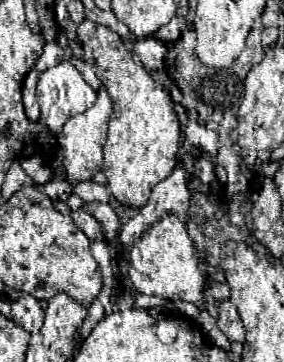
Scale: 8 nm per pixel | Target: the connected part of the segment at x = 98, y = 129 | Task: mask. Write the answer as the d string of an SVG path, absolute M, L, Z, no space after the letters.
M104 88L98 90L96 102L84 110L82 114L74 114L66 120L62 126L62 132L58 136L58 144L64 154L64 166L68 174L68 182L76 184L80 180L90 180L98 170L102 162L102 142L106 138L106 128L108 128L108 118L112 116L112 102L110 96L106 94Z

